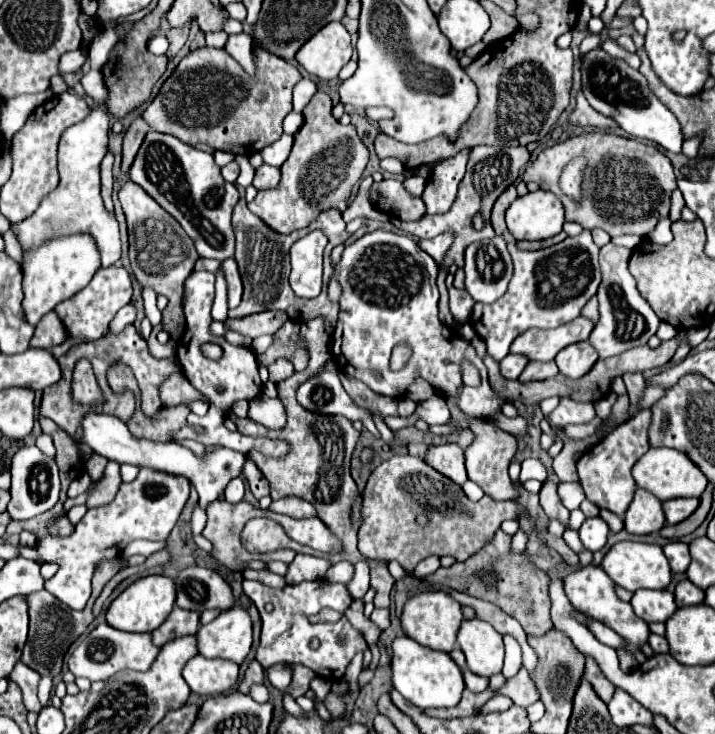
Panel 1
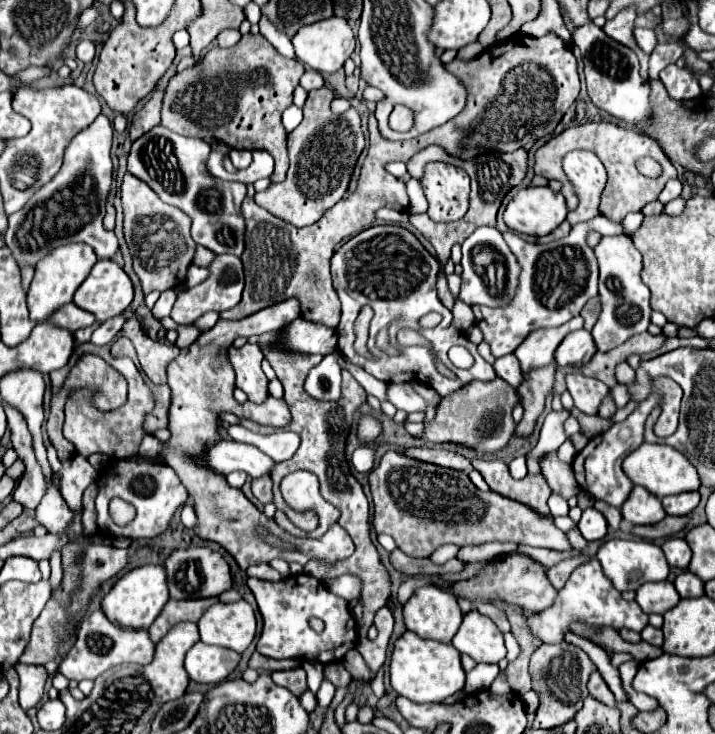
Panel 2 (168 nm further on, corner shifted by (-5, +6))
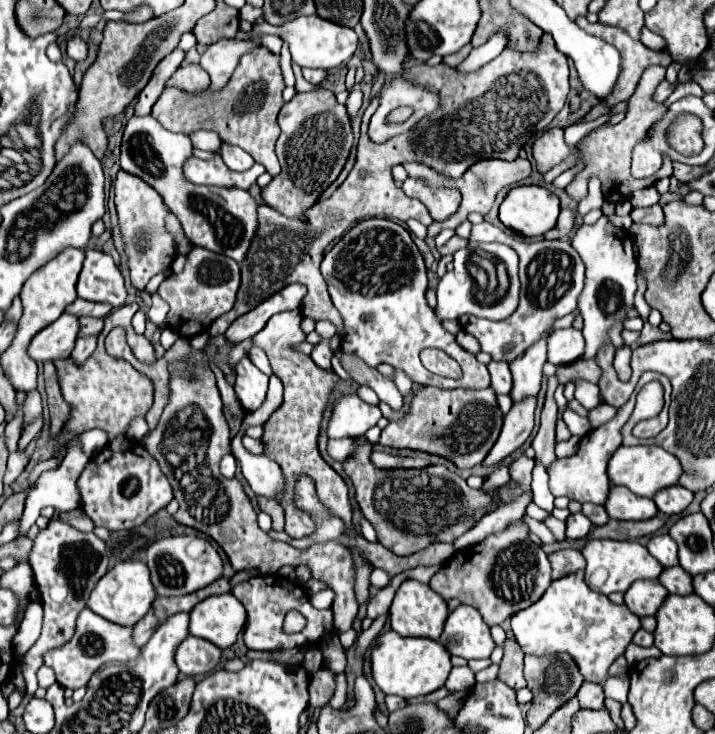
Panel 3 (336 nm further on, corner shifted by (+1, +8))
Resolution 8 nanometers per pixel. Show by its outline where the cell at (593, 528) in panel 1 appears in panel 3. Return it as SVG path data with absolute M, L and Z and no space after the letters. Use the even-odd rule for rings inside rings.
M579 512L579 514L571 514L571 516L567 518L567 530L565 530L565 534L567 534L567 538L571 538L571 540L573 540L573 538L583 538L591 528L593 528L591 520Z

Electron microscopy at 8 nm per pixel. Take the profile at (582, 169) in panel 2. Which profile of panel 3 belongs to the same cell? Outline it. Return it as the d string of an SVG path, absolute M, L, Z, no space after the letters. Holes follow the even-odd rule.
M591 178L591 180L589 180L589 194L579 202L577 212L579 212L581 216L585 216L589 210L601 208L603 200L605 200L605 196L603 196L603 192L601 192L601 182L599 182L599 178Z

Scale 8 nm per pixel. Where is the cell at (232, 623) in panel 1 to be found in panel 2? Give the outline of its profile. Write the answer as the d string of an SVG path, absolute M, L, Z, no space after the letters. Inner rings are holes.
M245 600L231 604L217 602L201 616L197 626L203 644L231 648L243 654L255 638L255 612Z

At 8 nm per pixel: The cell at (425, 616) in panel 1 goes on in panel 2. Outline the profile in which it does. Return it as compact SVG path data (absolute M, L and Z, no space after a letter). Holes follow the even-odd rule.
M425 586L403 606L405 628L427 640L451 642L457 634L463 614L455 596L439 590L437 586Z

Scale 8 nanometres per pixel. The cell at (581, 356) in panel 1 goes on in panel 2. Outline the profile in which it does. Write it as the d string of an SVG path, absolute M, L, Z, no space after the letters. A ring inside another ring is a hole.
M577 330L567 334L567 338L559 344L559 350L555 352L555 360L559 366L583 366L593 358L595 352L597 346L593 342L591 332Z

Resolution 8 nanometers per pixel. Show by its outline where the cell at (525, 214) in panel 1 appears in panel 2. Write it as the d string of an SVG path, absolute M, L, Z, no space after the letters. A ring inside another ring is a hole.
M523 188L505 210L505 224L529 236L545 236L553 232L567 216L565 198L561 192L545 188Z

